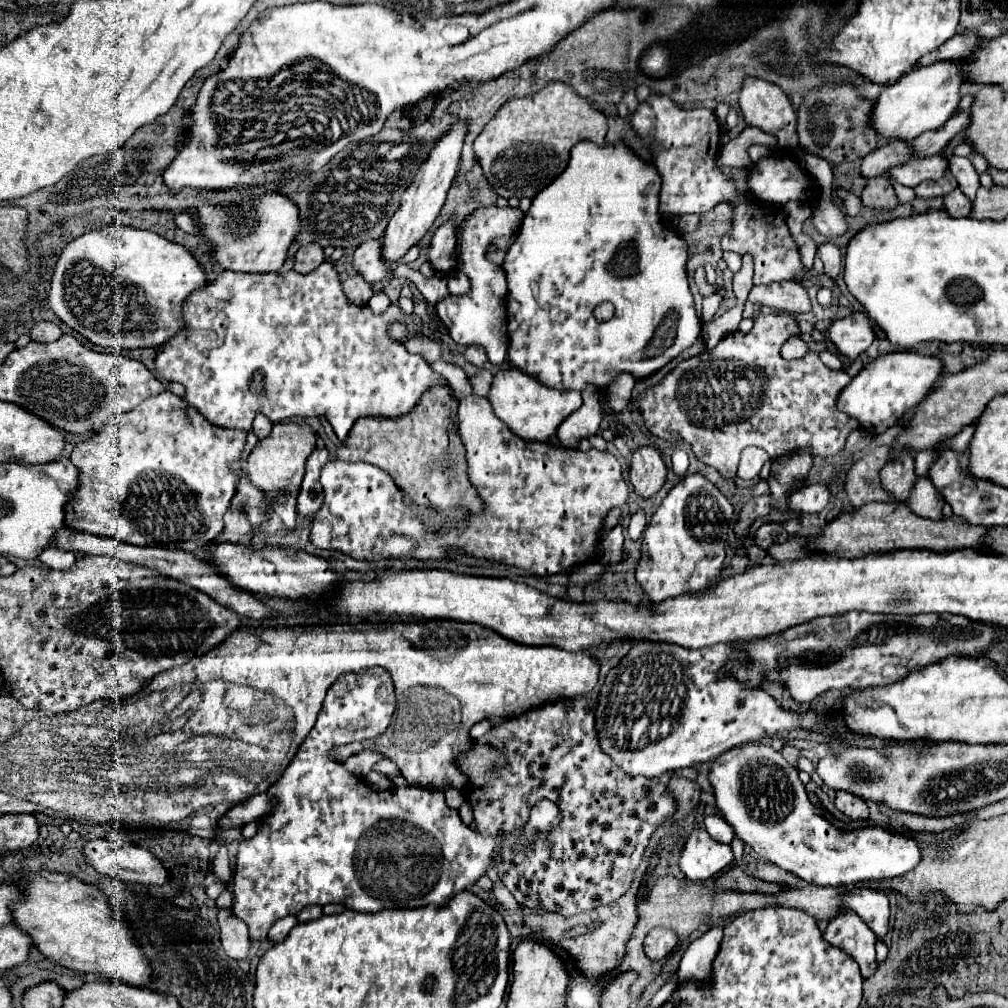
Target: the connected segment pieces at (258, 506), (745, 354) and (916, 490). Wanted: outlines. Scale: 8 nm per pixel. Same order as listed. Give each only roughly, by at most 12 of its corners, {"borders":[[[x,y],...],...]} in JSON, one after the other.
{"borders":[[[242,472],[232,506],[246,512],[254,528],[264,524],[266,502]],[[760,314],[636,400],[736,478],[740,452],[834,456],[858,420],[800,328]],[[918,476],[906,504],[918,516],[942,518],[944,498]]]}

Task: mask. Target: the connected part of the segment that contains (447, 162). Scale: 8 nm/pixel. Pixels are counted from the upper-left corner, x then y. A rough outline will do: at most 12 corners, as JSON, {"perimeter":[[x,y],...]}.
{"perimeter":[[468,122],[442,134],[382,236],[402,258],[438,218],[456,178]]}

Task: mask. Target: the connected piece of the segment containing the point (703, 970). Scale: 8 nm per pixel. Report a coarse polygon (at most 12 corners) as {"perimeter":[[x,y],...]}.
{"perimeter":[[710,928],[682,954],[678,980],[706,982],[724,930]]}

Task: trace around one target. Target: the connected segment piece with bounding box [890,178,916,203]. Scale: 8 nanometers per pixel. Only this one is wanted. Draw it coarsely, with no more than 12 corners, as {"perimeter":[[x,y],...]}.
{"perimeter":[[892,180],[900,202],[911,202],[916,198],[913,188],[902,186]]}

